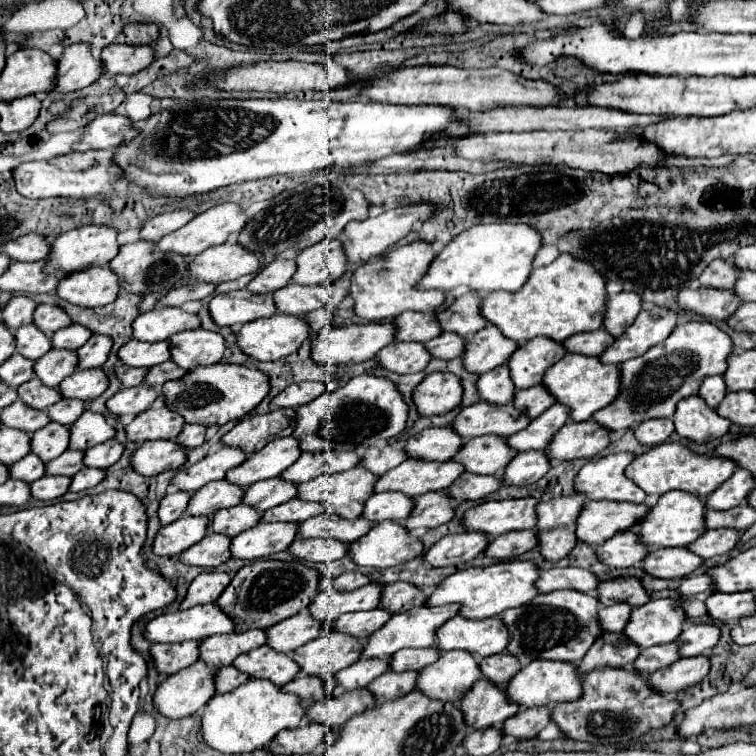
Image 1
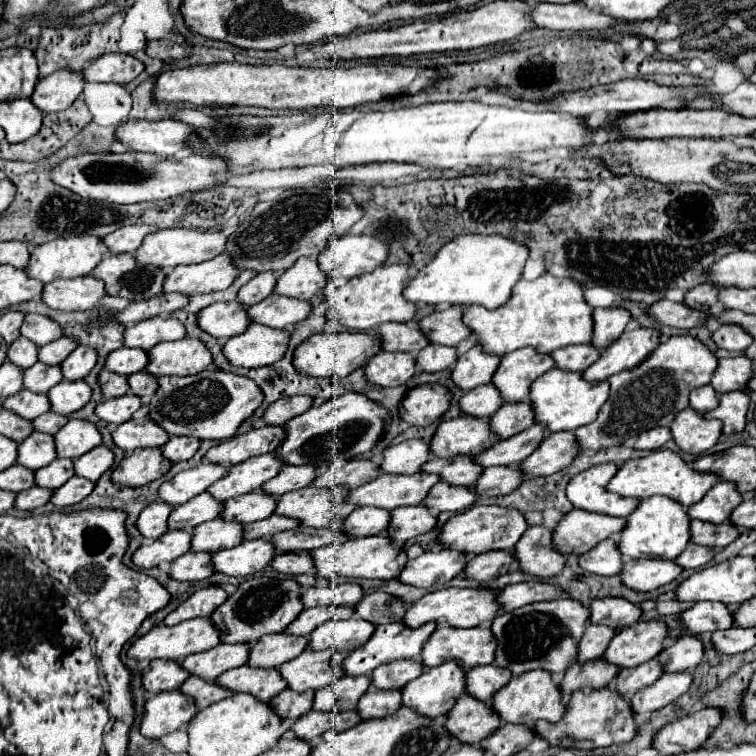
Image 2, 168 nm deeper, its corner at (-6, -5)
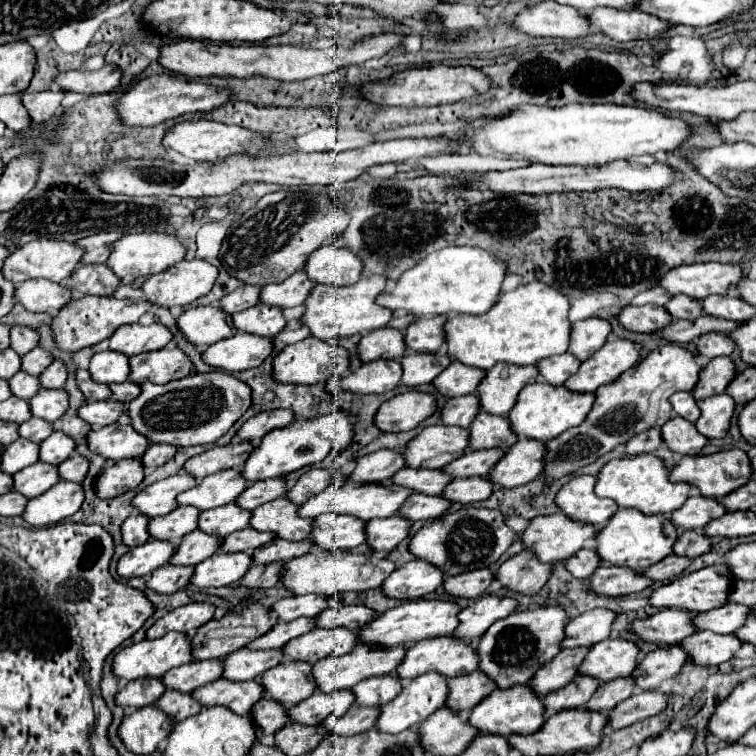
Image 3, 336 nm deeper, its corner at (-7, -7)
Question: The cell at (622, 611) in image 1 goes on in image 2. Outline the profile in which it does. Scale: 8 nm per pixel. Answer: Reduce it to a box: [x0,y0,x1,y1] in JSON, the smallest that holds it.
[575,626,615,664]

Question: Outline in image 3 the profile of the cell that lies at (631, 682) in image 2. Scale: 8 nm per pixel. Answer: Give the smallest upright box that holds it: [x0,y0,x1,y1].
[586,676,638,712]

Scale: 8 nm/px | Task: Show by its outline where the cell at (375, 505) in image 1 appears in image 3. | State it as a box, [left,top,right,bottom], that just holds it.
[310,514,366,550]

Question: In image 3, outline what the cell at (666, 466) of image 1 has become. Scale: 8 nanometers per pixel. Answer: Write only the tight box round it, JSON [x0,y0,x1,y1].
[596,454,692,516]

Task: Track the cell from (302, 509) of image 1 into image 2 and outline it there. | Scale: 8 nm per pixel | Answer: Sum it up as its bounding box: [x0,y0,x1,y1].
[243,514,297,540]

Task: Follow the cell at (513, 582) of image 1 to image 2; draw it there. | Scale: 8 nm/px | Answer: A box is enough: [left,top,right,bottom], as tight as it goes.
[403,588,499,628]

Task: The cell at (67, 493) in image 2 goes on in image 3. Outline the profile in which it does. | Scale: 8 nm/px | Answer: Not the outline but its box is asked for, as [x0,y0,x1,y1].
[22,480,84,526]

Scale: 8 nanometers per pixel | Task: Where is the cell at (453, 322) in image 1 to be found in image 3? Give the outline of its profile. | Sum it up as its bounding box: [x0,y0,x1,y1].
[406,316,448,352]

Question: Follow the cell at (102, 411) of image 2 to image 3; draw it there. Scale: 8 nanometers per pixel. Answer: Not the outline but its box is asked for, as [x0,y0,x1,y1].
[78,400,124,428]

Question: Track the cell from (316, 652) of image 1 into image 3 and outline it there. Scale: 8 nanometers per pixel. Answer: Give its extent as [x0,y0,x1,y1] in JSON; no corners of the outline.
[262,660,316,706]

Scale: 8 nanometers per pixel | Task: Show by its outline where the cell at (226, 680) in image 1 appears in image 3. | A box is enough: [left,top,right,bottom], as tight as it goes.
[156,690,202,722]

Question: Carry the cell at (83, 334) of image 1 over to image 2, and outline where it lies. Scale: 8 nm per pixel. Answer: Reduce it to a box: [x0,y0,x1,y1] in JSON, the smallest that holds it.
[39,338,75,366]

